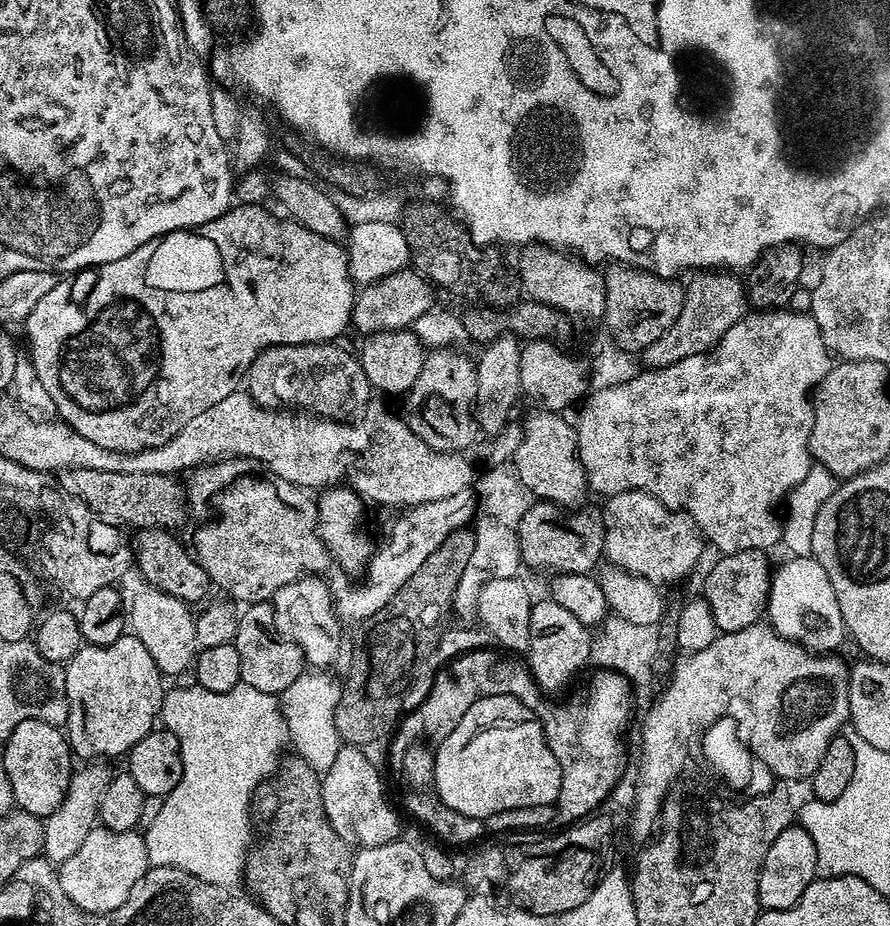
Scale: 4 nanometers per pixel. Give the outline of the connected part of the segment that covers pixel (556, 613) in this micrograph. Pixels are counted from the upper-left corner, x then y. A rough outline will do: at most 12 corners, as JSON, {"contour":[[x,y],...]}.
{"contour":[[556,600],[530,614],[529,672],[545,694],[589,667],[594,636]]}

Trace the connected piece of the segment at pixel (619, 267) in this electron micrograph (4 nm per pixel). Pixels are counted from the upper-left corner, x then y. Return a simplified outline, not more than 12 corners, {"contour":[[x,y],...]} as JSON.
{"contour":[[627,264],[603,273],[602,324],[633,354],[682,314],[684,288]]}

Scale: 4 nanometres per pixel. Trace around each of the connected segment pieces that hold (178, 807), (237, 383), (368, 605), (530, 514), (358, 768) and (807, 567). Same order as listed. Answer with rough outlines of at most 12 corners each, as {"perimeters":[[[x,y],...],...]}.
{"perimeters":[[[169,687],[182,782],[148,863],[231,889],[256,787],[290,744],[275,695]],[[237,203],[23,321],[56,416],[162,446],[335,341],[343,243]],[[472,488],[405,509],[364,582],[334,596],[368,620],[477,513]],[[536,500],[518,527],[525,569],[588,574],[605,555],[599,507]],[[341,746],[320,793],[334,830],[365,848],[401,835],[380,772]],[[812,556],[773,571],[766,620],[817,654],[846,640]]]}

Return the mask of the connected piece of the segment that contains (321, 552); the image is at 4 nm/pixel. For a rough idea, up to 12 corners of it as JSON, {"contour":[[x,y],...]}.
{"contour":[[245,456],[183,481],[194,555],[241,605],[330,568],[313,497]]}

